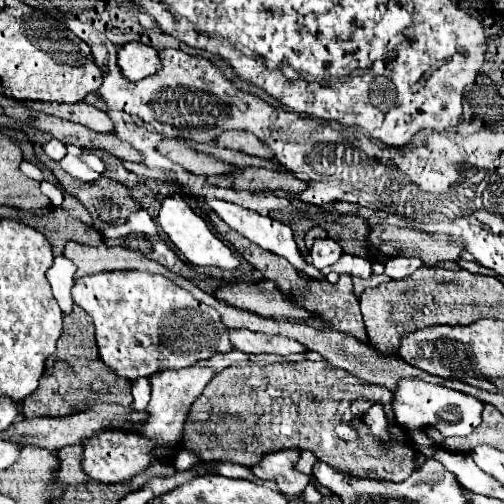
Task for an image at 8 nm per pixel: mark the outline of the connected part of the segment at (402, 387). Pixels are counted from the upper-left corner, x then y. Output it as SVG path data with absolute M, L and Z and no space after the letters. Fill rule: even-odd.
M403 379L397 383L397 389L393 391L391 409L395 413L395 421L405 431L413 431L425 425L437 427L445 437L455 435L467 435L481 423L481 411L485 403L477 397L471 397L463 391L455 391L443 385L433 385L423 379Z

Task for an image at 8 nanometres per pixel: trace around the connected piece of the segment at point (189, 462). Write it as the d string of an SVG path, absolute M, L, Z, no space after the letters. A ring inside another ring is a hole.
M181 451L181 455L177 455L175 457L175 467L177 467L177 471L187 471L187 469L191 469L193 465L197 465L197 463L201 463L201 459L193 453L193 451Z

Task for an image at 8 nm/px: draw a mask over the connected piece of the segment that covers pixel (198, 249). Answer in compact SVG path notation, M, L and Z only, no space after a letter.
M175 193L171 197L167 197L161 203L161 211L157 215L161 229L167 233L167 237L173 241L173 245L185 255L185 259L193 265L215 265L215 267L223 267L223 269L235 269L237 267L237 259L233 257L231 249L213 235L213 231L207 227L205 219L201 215L197 215L183 199L183 195Z

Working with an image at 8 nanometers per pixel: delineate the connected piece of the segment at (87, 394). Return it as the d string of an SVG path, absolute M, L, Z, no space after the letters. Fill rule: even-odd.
M75 305L73 313L63 315L63 333L57 341L57 351L53 359L51 357L47 359L39 387L23 401L21 413L25 419L43 417L43 415L65 417L65 415L87 411L97 403L117 403L129 407L133 403L131 381L115 377L111 369L107 369L105 363L99 359L93 321L83 309Z

